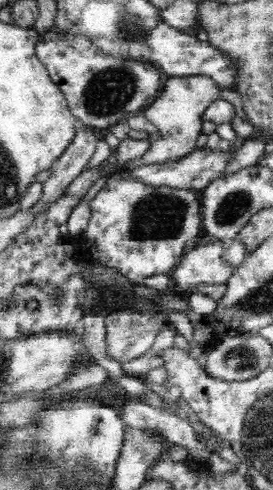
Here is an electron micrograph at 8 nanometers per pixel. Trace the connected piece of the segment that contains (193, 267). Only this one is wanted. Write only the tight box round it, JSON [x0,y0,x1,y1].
[172,241,238,295]

